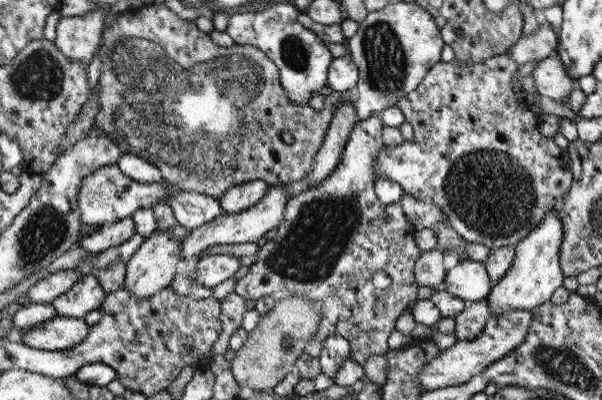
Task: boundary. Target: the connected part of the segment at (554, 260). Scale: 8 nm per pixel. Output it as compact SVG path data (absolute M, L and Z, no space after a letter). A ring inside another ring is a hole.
M558 205L552 211L546 211L540 225L534 227L515 247L515 257L508 272L496 284L488 295L490 315L498 315L510 309L534 310L534 307L549 301L556 288L562 286L565 277L560 267L560 246L564 240L564 225L558 215Z

